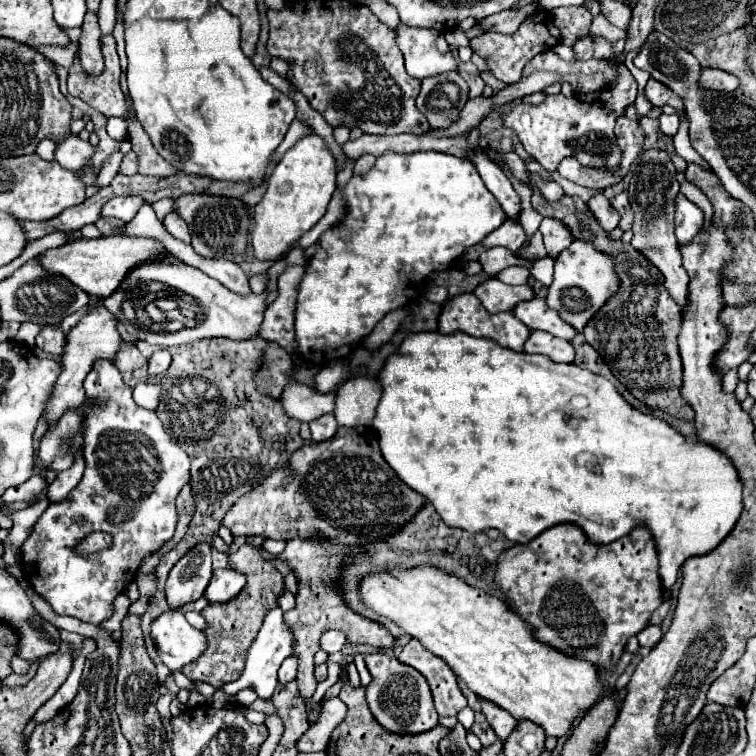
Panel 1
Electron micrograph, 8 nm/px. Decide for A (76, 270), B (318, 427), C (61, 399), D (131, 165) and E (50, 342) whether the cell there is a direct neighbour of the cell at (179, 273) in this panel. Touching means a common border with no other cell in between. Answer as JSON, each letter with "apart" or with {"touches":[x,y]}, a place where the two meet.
{"A":{"touches":[126,275]},"B":"apart","C":{"touches":[91,310]},"D":"apart","E":{"touches":[52,327]}}

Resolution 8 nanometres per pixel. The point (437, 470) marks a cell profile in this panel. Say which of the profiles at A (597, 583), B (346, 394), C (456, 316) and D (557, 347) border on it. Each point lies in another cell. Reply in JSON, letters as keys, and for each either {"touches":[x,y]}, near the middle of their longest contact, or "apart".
{"A":{"touches":[606,543]},"B":{"touches":[378,401]},"C":{"touches":[480,336]},"D":{"touches":[547,357]}}

